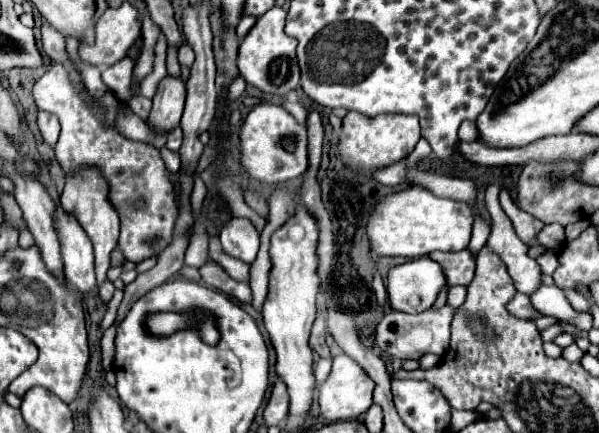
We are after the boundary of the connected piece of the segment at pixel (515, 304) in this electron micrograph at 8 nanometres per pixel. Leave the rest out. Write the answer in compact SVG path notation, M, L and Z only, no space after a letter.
M516 293L514 299L512 299L512 303L508 303L508 311L510 311L512 315L520 317L520 319L538 319L538 317L542 317L542 315L532 307L530 299L528 299L526 295L520 295L520 293Z

